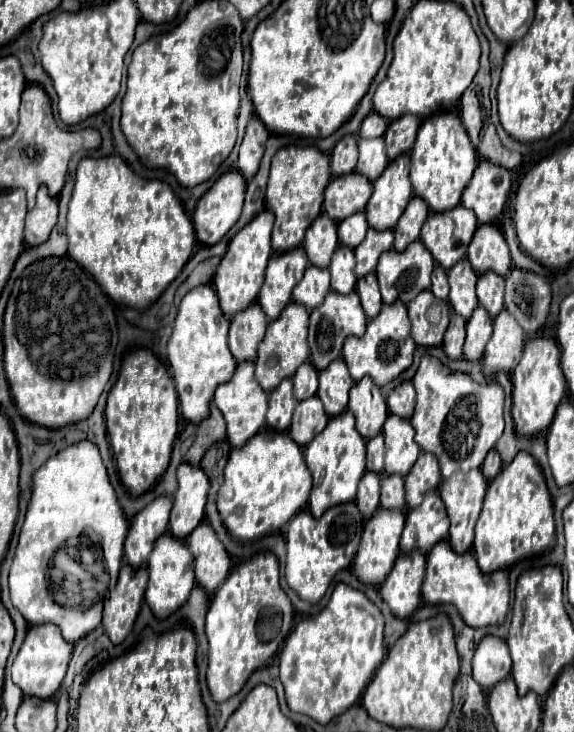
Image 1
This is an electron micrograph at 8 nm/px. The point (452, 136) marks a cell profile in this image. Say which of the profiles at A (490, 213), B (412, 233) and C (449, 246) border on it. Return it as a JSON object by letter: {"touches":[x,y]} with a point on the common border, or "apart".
{"A":{"touches":[469,180]},"B":{"touches":[424,200]},"C":{"touches":[445,210]}}

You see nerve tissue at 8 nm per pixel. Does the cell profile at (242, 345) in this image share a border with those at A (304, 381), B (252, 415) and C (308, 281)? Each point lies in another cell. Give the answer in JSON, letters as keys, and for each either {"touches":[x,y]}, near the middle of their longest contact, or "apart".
{"A":"apart","B":{"touches":[245,360]},"C":"apart"}

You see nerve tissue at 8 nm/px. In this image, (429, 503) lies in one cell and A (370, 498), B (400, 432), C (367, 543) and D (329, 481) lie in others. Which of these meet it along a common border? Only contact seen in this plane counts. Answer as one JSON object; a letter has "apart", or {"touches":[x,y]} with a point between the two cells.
{"A":"apart","B":"apart","C":{"touches":[401,532]},"D":"apart"}

